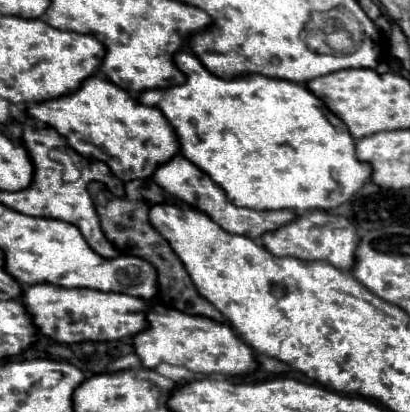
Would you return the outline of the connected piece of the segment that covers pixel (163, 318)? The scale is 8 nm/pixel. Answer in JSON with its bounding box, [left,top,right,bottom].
[133,303,257,375]

